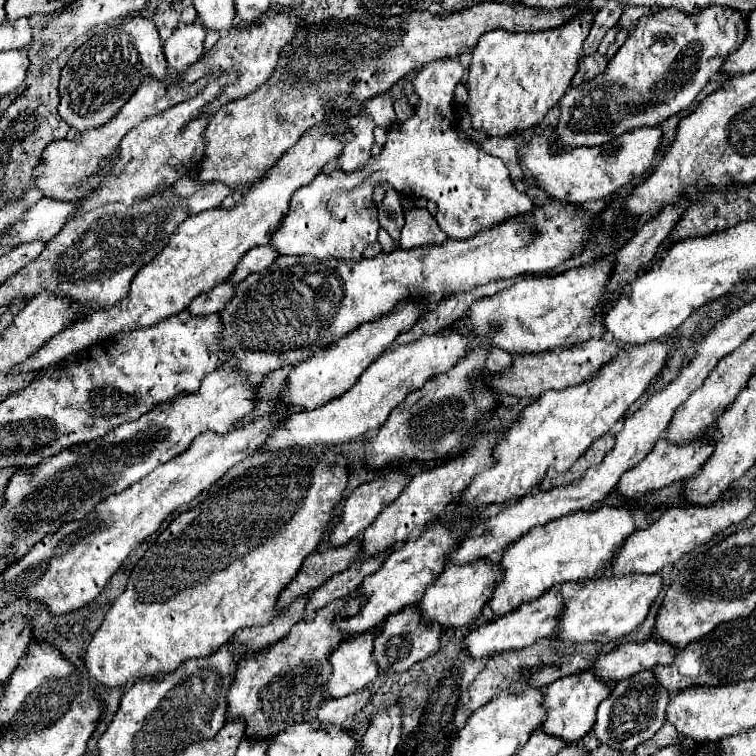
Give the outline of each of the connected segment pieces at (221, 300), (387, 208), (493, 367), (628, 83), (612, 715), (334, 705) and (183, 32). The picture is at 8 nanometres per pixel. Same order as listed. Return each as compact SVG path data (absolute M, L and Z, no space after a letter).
M221 283L221 285L213 287L211 291L197 295L197 297L189 303L187 311L189 311L191 315L197 315L197 317L199 317L199 315L219 313L221 307L225 307L225 303L233 297L233 291L235 291L235 287L229 287L229 283Z
M397 191L385 193L385 199L379 205L379 223L395 241L399 241L399 233L405 219L403 219L403 209L401 209L401 197Z
M493 347L493 351L489 353L489 359L487 359L487 371L493 375L501 375L503 371L507 371L511 367L511 361L513 361L513 355Z
M707 7L697 15L661 9L659 13L641 17L625 45L607 63L607 71L579 87L571 87L561 97L561 119L557 123L559 143L563 147L593 147L617 139L637 127L657 127L665 119L685 111L695 101L709 79L721 69L725 55L733 53L741 45L741 39L745 39L745 15L731 7Z
M641 671L625 681L615 683L611 695L599 703L597 721L591 733L601 745L609 745L619 751L633 751L637 745L653 737L653 733L665 725L665 707L669 703L669 691L665 691L655 679L653 671Z
M359 691L345 695L341 699L329 699L319 707L319 713L315 721L321 727L331 727L331 725L345 725L355 713L359 713L363 707L369 705L371 693L369 691Z
M197 21L191 25L179 25L163 43L167 67L175 73L183 73L195 65L203 57L205 35L205 29Z

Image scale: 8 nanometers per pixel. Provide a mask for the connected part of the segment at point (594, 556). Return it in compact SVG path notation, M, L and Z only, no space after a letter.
M599 507L595 511L577 511L563 515L547 525L529 529L521 539L505 547L501 561L497 563L503 571L503 579L497 583L495 593L489 601L495 617L515 611L521 603L539 599L553 585L567 581L593 579L603 571L617 553L617 547L637 529L647 527L647 515L641 509L631 507Z

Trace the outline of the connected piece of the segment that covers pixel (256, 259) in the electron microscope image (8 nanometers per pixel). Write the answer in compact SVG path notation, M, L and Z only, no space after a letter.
M261 245L261 247L253 247L247 255L243 255L243 259L239 261L237 269L233 271L233 275L227 279L231 285L241 283L243 279L247 279L251 273L259 273L265 271L273 261L277 259L277 253L271 249L271 245Z

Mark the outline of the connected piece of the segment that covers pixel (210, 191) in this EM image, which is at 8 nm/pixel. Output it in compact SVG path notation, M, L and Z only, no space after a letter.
M183 177L172 186L173 195L177 199L187 198L189 215L197 215L205 209L219 207L227 195L231 195L229 189L221 183L199 183L193 181L193 177Z

